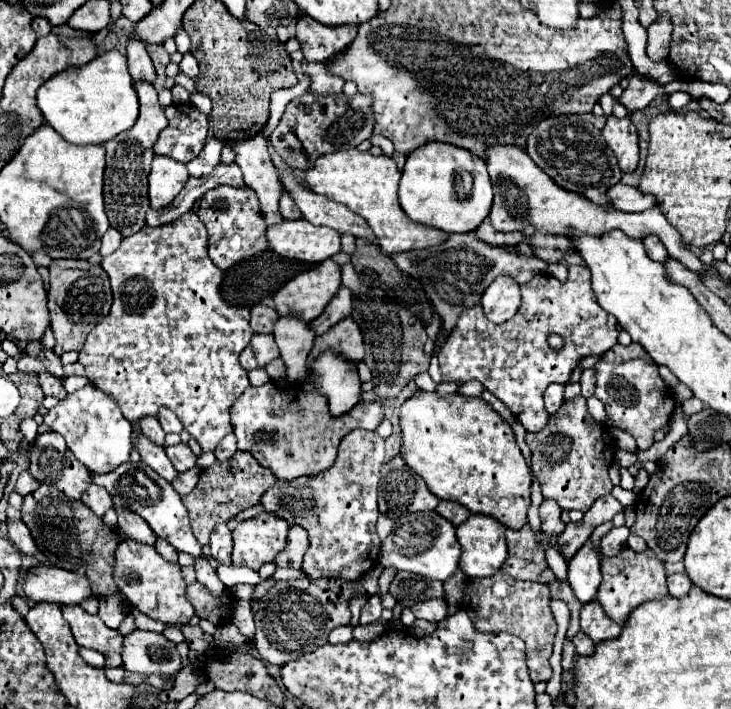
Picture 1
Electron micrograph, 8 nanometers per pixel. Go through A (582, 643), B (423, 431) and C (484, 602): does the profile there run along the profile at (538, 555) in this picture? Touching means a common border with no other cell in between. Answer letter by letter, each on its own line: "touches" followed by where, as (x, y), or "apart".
A: apart
B: touches (514, 529)
C: touches (530, 581)

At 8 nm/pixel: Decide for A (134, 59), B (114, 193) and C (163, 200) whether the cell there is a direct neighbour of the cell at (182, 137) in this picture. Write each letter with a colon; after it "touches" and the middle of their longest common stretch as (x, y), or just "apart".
A: apart
B: touches (160, 131)
C: touches (170, 158)

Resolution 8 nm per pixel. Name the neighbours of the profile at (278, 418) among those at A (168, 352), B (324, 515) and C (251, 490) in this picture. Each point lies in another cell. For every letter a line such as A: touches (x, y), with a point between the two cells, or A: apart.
A: touches (230, 407)
B: touches (334, 459)
C: touches (258, 462)

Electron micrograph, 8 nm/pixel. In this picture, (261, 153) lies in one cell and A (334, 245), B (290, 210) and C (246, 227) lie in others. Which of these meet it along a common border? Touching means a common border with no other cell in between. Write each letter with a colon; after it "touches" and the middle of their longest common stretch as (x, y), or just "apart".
A: touches (276, 224)
B: touches (279, 207)
C: touches (258, 202)

